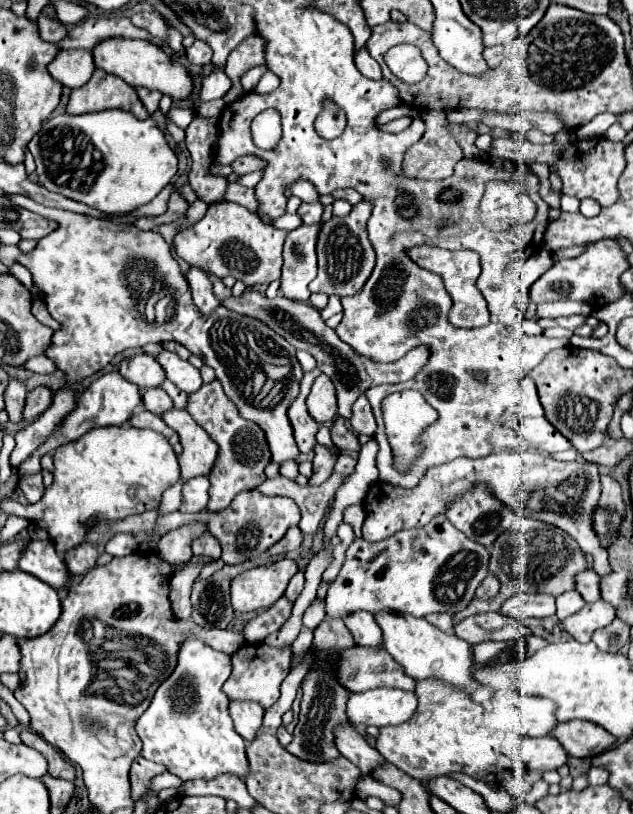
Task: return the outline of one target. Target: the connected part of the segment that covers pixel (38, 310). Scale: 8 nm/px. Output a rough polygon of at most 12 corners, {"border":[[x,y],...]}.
{"border":[[40,298],[32,304],[34,314],[42,324],[60,330],[60,322],[50,316]]}

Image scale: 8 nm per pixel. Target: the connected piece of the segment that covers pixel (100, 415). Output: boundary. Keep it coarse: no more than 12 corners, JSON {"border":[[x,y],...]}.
{"border":[[118,372],[94,380],[76,410],[20,464],[40,472],[40,458],[98,426],[122,426],[142,406],[140,386]]}

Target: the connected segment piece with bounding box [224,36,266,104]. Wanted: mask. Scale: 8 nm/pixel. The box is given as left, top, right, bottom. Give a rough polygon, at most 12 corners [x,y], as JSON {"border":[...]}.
{"border":[[250,36],[230,52],[224,72],[232,90],[224,102],[244,96],[240,78],[264,64],[264,38]]}

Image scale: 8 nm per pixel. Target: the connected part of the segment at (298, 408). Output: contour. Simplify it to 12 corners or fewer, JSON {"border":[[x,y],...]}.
{"border":[[320,370],[306,372],[288,418],[300,452],[316,446],[318,422],[306,410],[306,396]]}

